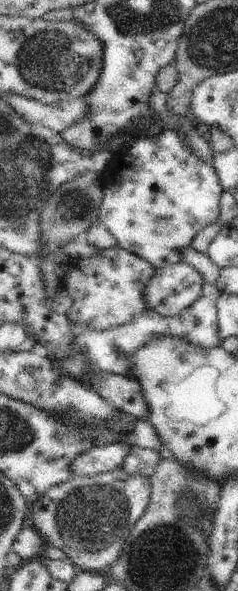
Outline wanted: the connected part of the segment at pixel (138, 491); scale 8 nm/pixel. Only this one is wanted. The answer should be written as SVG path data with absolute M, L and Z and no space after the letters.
M124 467L96 476L73 477L52 487L31 509L47 542L69 554L85 572L114 566L138 521L147 513L153 495L149 476L131 475Z

